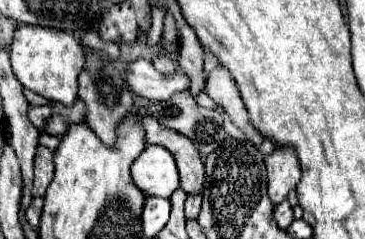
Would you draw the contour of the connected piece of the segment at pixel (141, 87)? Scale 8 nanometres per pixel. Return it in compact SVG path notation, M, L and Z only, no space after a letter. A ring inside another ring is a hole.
M137 59L129 63L125 69L125 79L135 95L151 101L165 101L173 93L189 89L189 77L185 73L177 71L171 77L161 75L153 67L153 63L145 59Z

